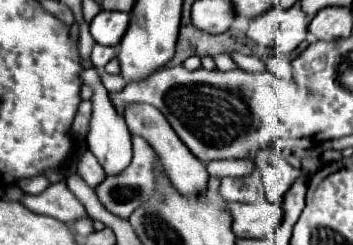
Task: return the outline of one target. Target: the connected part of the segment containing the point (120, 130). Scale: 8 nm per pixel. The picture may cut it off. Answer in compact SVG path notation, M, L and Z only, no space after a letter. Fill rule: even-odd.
M93 67L83 69L81 71L81 81L83 81L83 85L87 85L87 87L93 89L93 97L91 97L93 113L91 113L89 133L87 133L87 139L85 139L87 147L97 157L97 161L101 163L101 167L105 169L105 173L107 175L115 175L115 173L123 171L123 167L127 167L127 163L131 163L131 133L127 131L123 115L117 113L117 109L113 107L107 89L101 83L99 73Z

